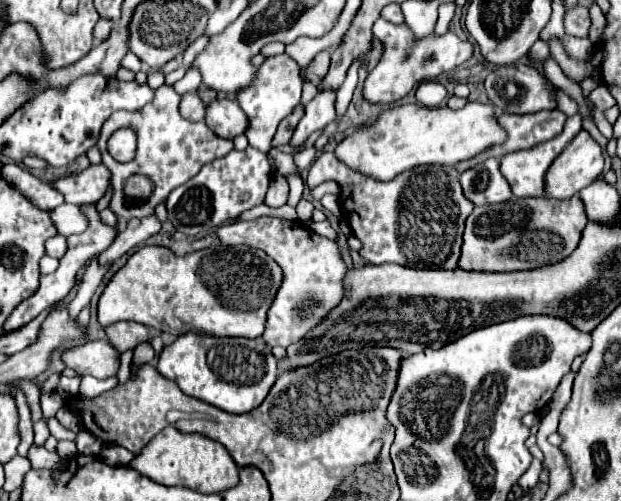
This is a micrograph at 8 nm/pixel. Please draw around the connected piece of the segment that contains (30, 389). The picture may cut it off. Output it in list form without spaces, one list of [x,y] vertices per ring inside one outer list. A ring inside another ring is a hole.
[[[20,379],[20,389],[24,392],[32,413],[32,421],[36,423],[42,417],[40,407],[40,391],[34,380]]]

